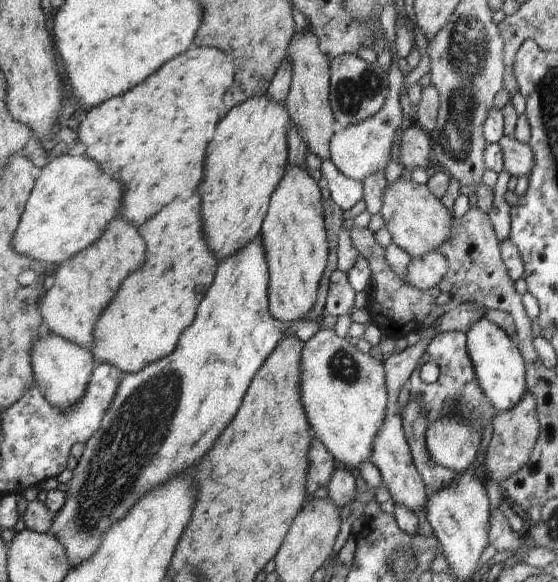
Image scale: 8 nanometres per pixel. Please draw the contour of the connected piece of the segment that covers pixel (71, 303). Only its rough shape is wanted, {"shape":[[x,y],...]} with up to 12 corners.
{"shape":[[121,215],[56,269],[39,312],[91,351],[93,325],[144,238]]}

